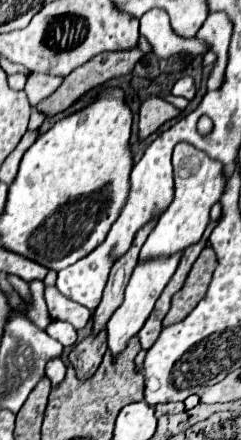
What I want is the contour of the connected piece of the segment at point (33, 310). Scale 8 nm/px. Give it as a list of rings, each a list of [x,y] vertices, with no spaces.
[[[32,282],[30,284],[30,292],[32,292],[32,304],[26,304],[26,316],[38,326],[38,328],[46,328],[52,320],[48,316],[48,310],[44,306],[44,298],[42,298],[42,292],[44,292],[44,284],[42,282]]]

